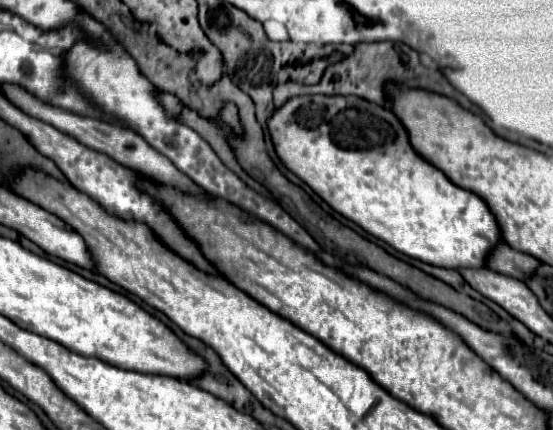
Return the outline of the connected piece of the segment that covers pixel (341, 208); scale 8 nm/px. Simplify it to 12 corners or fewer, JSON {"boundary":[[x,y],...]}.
{"boundary":[[292,97],[278,157],[408,257],[486,267],[488,205],[390,107]]}

